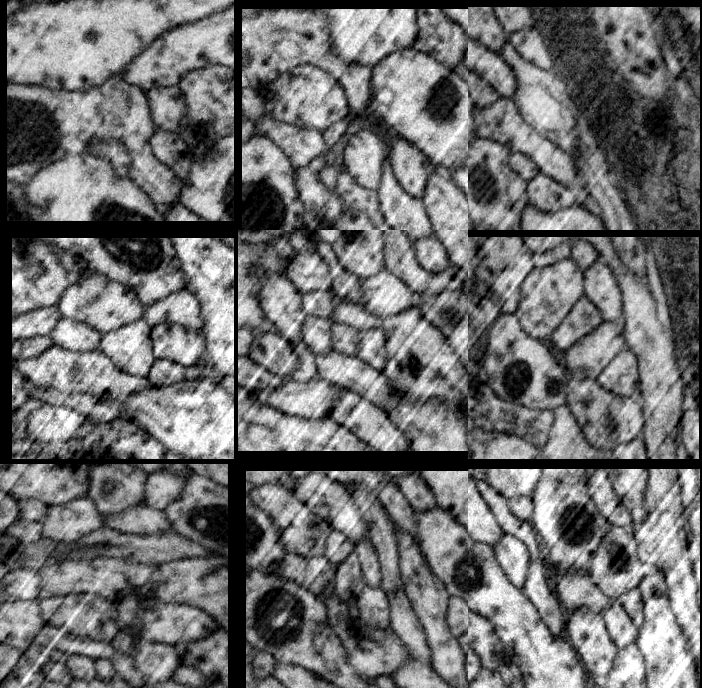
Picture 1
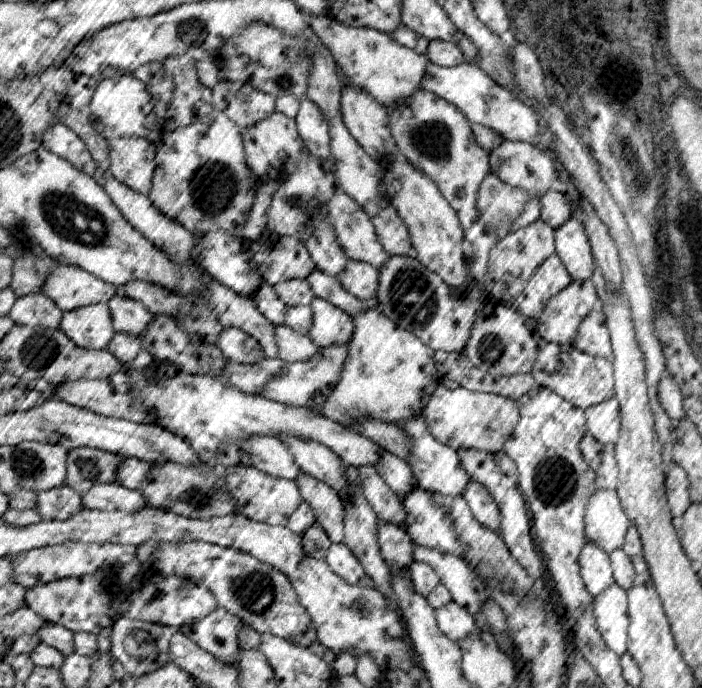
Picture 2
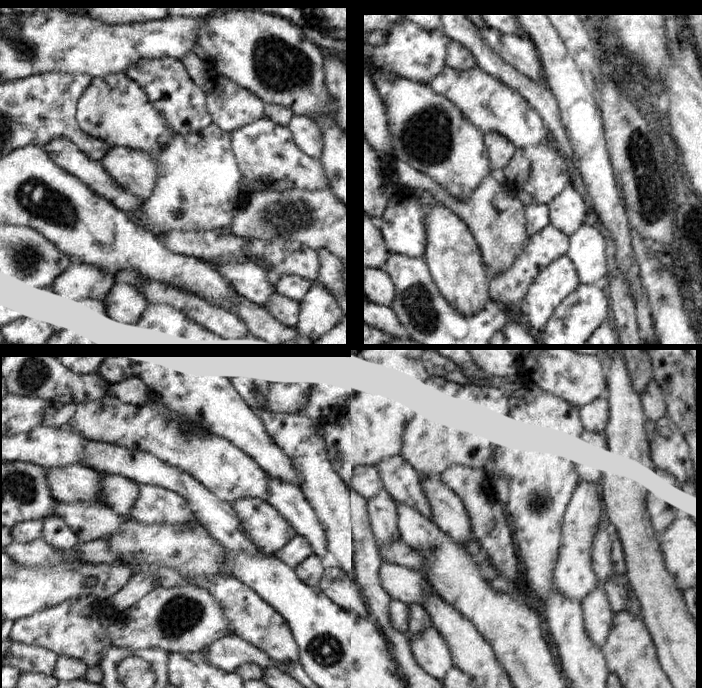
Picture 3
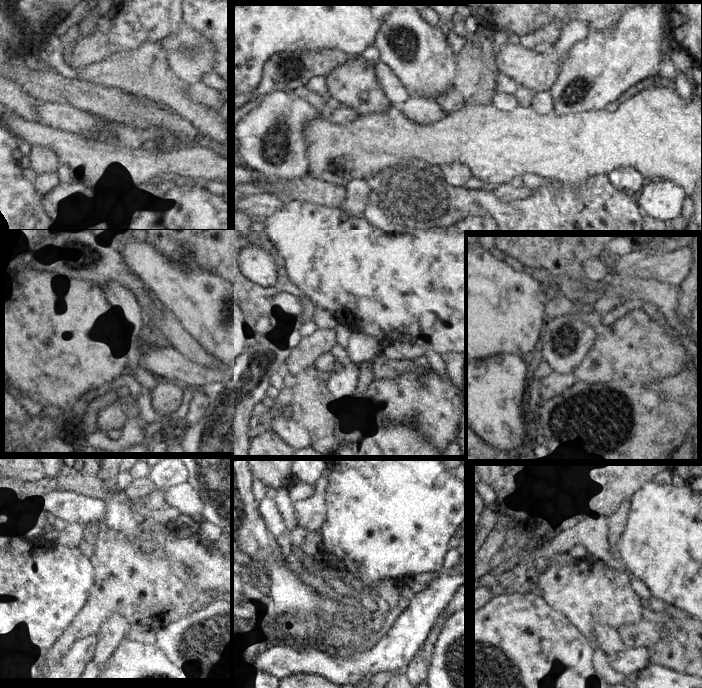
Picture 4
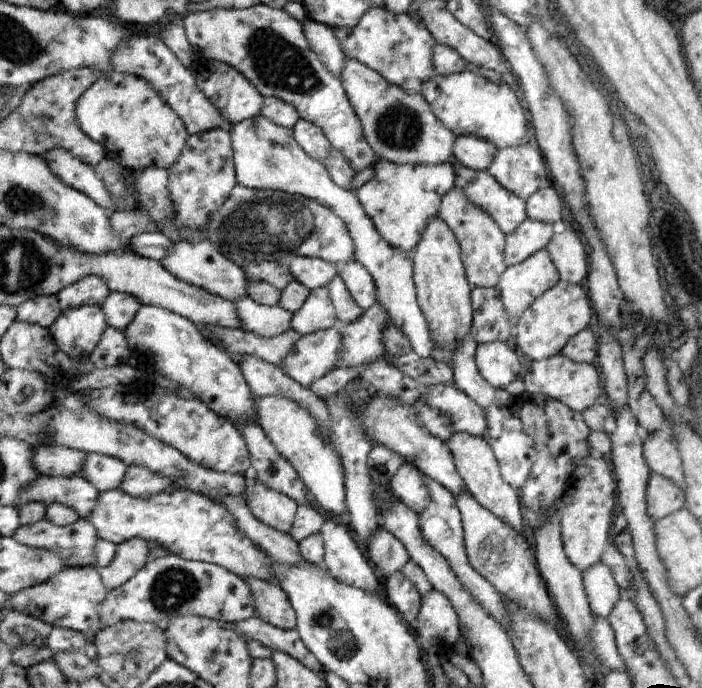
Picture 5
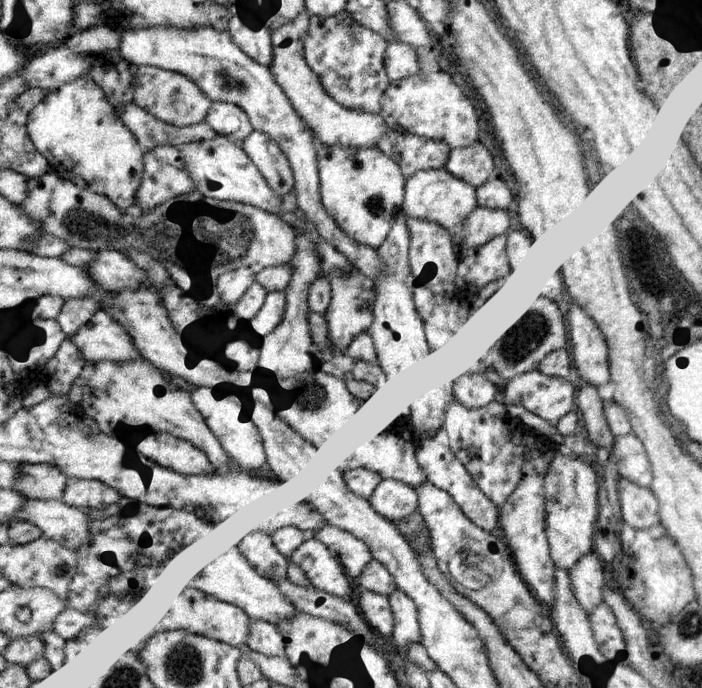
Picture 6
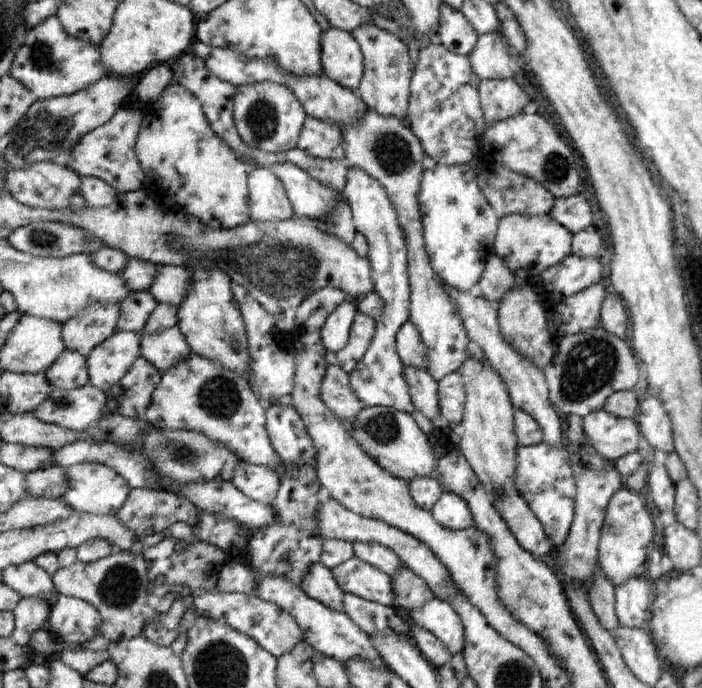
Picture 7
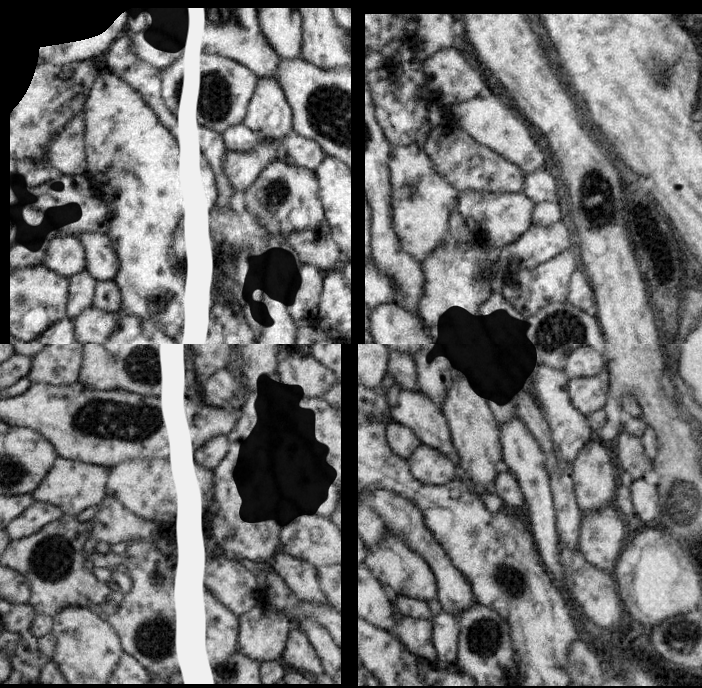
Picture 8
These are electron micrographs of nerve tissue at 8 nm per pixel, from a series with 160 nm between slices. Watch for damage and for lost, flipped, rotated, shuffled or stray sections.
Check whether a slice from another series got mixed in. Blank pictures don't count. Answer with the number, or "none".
4

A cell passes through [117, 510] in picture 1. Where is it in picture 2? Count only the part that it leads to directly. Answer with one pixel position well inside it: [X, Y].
[87, 467]

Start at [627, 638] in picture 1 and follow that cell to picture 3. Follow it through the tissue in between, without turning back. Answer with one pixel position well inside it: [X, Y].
[575, 574]

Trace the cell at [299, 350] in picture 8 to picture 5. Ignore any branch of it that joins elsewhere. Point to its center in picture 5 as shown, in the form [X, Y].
[237, 341]

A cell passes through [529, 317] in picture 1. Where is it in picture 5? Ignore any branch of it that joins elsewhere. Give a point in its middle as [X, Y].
[533, 235]

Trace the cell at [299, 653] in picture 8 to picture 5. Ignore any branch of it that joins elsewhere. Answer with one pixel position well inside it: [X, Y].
[273, 606]

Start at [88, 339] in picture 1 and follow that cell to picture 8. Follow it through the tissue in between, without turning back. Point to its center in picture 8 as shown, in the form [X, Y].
[33, 298]

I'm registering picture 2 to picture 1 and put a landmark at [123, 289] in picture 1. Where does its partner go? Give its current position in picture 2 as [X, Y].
[84, 267]

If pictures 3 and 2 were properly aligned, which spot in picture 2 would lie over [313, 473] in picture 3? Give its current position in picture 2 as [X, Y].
[316, 446]

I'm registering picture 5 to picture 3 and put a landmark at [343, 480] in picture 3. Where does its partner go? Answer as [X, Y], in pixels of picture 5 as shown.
[346, 451]

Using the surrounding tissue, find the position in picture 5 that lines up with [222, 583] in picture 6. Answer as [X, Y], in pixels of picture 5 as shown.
[237, 560]

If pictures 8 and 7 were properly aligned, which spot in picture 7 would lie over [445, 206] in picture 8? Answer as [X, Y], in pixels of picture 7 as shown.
[477, 231]

